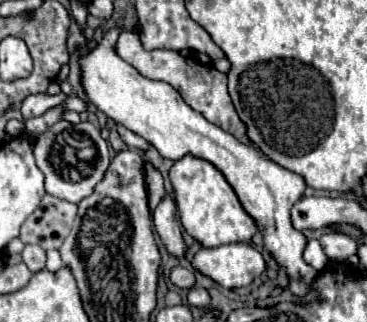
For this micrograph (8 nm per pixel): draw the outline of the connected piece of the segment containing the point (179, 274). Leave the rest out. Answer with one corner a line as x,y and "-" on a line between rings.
176,266
176,268
172,270
172,274
170,274
170,280
172,280
172,282
178,286
178,288
186,288
186,290
194,288
194,284
196,284
194,272
190,272
190,270
182,268
182,266

